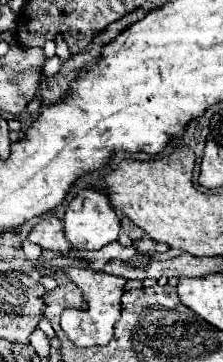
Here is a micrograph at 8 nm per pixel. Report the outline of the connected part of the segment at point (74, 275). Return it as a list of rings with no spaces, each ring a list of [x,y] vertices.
[[[65,268],[67,276],[71,282],[75,282],[81,290],[83,296],[89,304],[89,310],[79,312],[79,310],[65,310],[61,314],[61,328],[67,334],[67,338],[77,344],[77,346],[101,346],[107,344],[113,338],[113,326],[119,320],[121,312],[121,294],[125,286],[125,278],[121,276],[111,276],[105,272],[95,272],[95,270],[83,270],[83,268]]]

